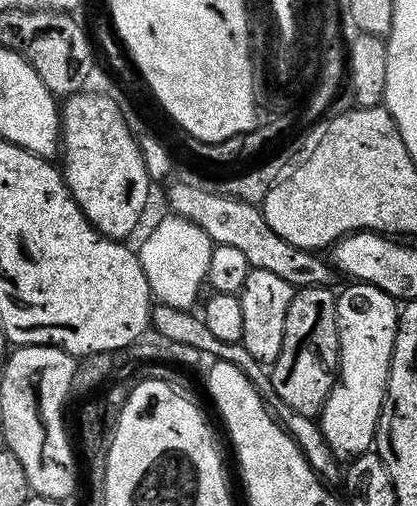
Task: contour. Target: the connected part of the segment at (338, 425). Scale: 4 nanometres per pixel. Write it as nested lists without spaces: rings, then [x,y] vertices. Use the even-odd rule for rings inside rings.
[[[353,282],[337,294],[337,327],[341,364],[337,382],[319,415],[324,445],[337,458],[352,460],[366,453],[377,437],[377,421],[385,402],[389,361],[395,348],[399,306],[370,282]]]

